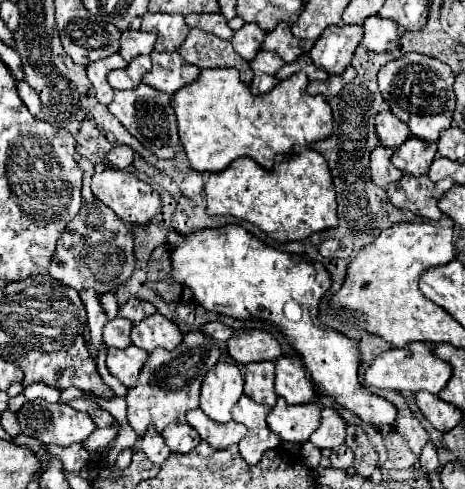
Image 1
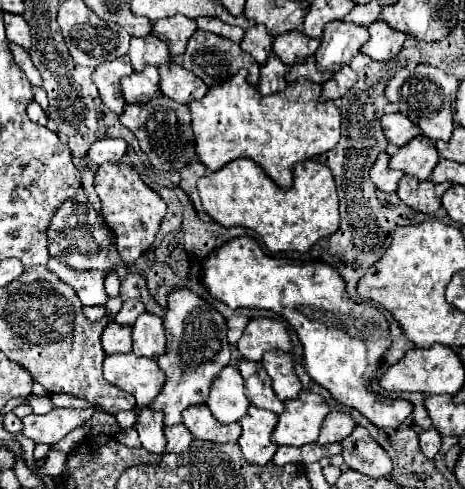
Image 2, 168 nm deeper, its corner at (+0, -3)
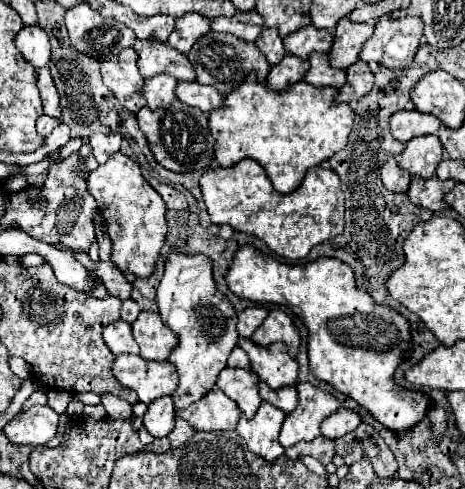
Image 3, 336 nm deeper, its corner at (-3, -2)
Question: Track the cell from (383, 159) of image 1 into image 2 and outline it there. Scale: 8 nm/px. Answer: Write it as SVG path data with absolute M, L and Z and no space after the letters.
M386 152L378 154L378 158L376 158L376 162L374 162L372 170L370 170L372 182L374 182L376 188L382 190L382 192L394 192L394 190L398 188L400 178L404 176L404 172L388 168L388 160L390 160L390 156L388 156Z

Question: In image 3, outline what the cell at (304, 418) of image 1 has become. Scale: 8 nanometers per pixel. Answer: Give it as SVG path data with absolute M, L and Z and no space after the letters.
M297 383L299 405L283 421L279 443L287 449L299 441L313 441L319 435L321 421L341 407L339 399L311 383Z

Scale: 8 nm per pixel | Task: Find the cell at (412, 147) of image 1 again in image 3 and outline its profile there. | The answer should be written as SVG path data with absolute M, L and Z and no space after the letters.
M425 135L425 137L415 137L413 141L407 143L405 151L399 155L399 167L409 171L411 175L431 179L441 159L443 159L443 147L439 137Z

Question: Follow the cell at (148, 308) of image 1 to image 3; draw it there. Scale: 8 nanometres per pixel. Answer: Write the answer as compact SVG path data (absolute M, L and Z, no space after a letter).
M127 299L127 301L123 301L123 307L121 307L121 319L127 323L133 323L137 319L139 311L141 311L139 305L133 299Z

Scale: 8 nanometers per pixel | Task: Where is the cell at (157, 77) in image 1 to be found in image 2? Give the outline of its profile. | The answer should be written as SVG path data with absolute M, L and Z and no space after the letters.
M178 62L162 64L158 66L158 72L160 72L160 84L158 84L160 92L176 102L188 104L190 100L202 98L208 92L208 86L204 84L204 80L188 72Z

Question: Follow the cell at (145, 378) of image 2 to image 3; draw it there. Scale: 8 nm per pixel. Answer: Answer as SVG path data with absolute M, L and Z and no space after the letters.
M117 355L113 363L117 381L139 395L149 405L157 397L173 395L177 389L177 369L169 361L149 361L141 355Z

